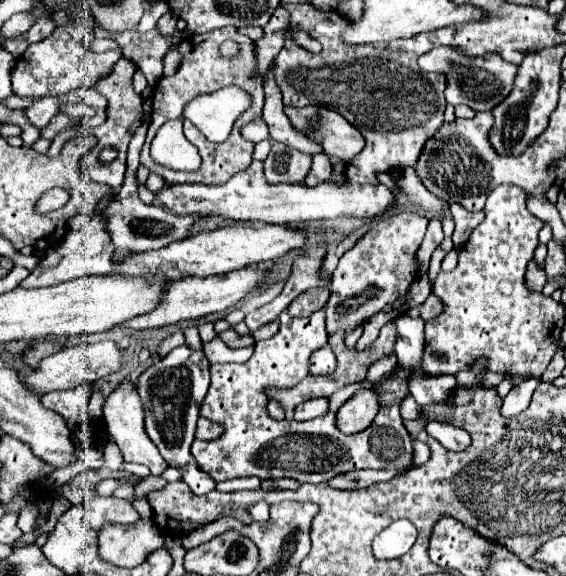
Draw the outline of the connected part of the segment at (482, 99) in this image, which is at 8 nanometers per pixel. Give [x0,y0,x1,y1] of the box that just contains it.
[419,47,517,111]

